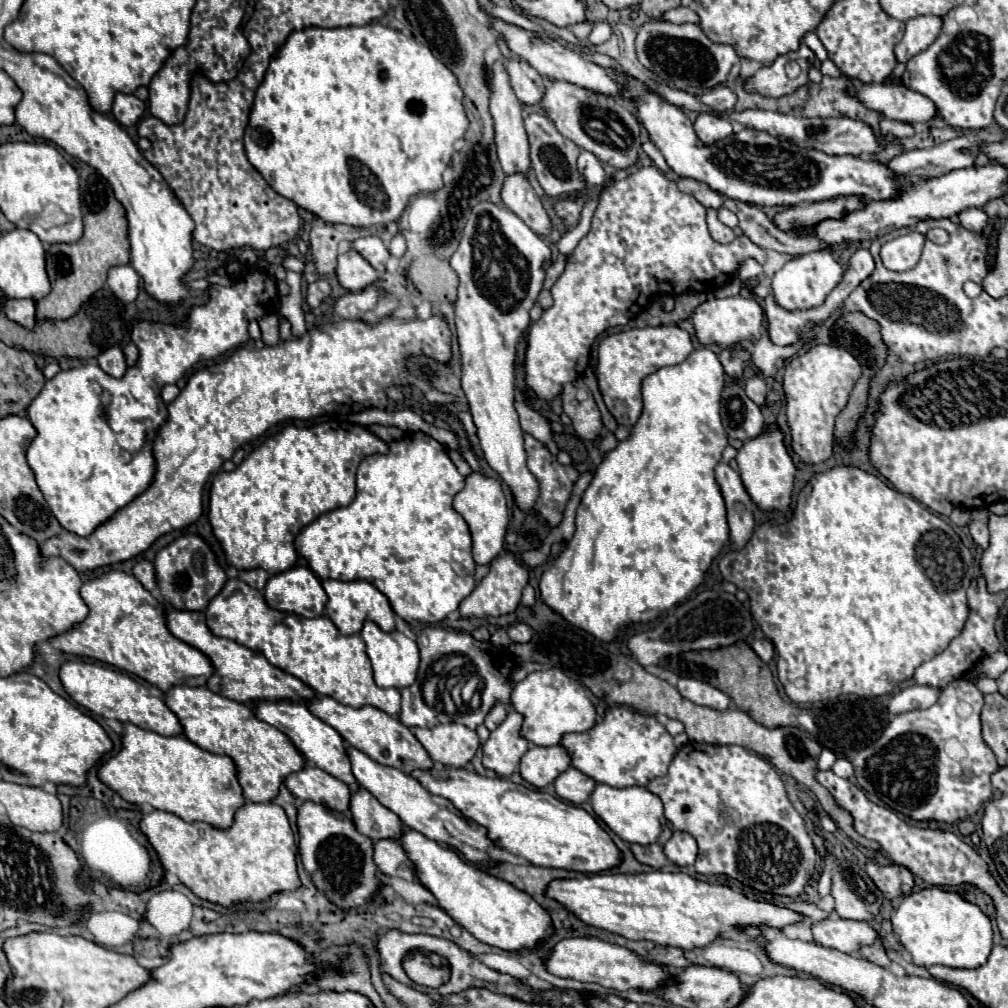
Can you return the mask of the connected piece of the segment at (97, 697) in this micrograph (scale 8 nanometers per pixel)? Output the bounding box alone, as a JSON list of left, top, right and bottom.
[60,660,182,736]

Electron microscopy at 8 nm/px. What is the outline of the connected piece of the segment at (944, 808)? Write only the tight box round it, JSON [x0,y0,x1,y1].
[854,678,1000,824]

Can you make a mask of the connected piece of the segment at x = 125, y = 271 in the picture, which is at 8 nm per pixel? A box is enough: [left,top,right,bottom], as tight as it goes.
[108,264,140,302]

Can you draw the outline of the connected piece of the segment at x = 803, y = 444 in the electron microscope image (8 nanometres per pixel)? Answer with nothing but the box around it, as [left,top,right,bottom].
[784,344,862,464]

